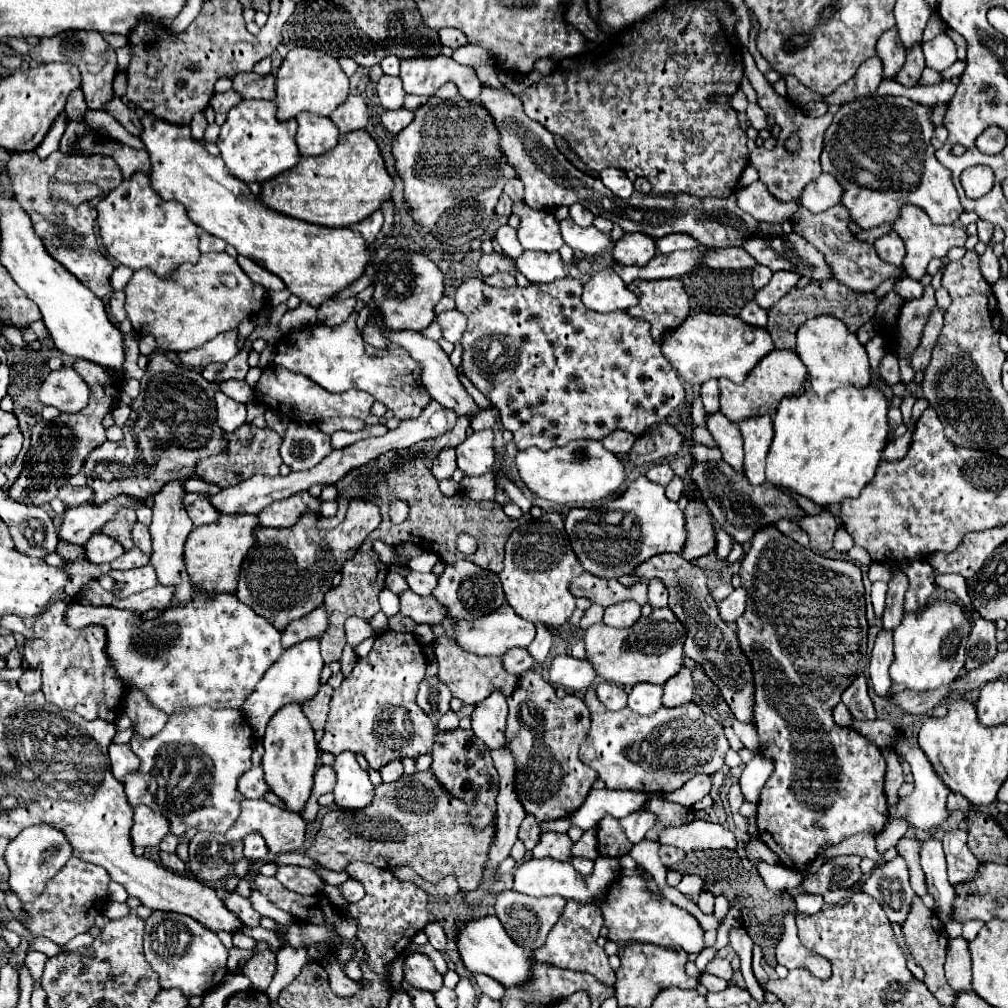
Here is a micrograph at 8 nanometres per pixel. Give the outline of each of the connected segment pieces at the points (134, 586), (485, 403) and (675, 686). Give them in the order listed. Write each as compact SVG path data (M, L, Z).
M153 565L129 569L129 571L109 571L99 577L103 589L111 591L115 597L123 599L133 593L141 593L157 585L157 573Z
M460 375L459 379L462 383L462 385L465 387L467 392L472 396L475 403L480 408L489 408L492 406L491 402L487 397L485 397L468 379L465 377L465 375Z
M687 667L679 671L679 675L671 677L667 685L663 685L663 707L681 707L693 701L693 677Z

